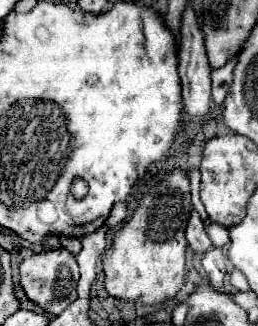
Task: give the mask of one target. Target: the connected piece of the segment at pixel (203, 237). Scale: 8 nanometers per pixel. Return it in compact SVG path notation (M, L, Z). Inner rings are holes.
M197 211L191 213L191 219L189 219L189 223L187 223L185 235L187 235L189 247L193 249L193 253L205 253L205 251L209 251L209 249L213 247L213 245L211 245L211 239L209 239L207 233L205 233L205 225L203 225L203 221L199 219L199 213L197 213Z

